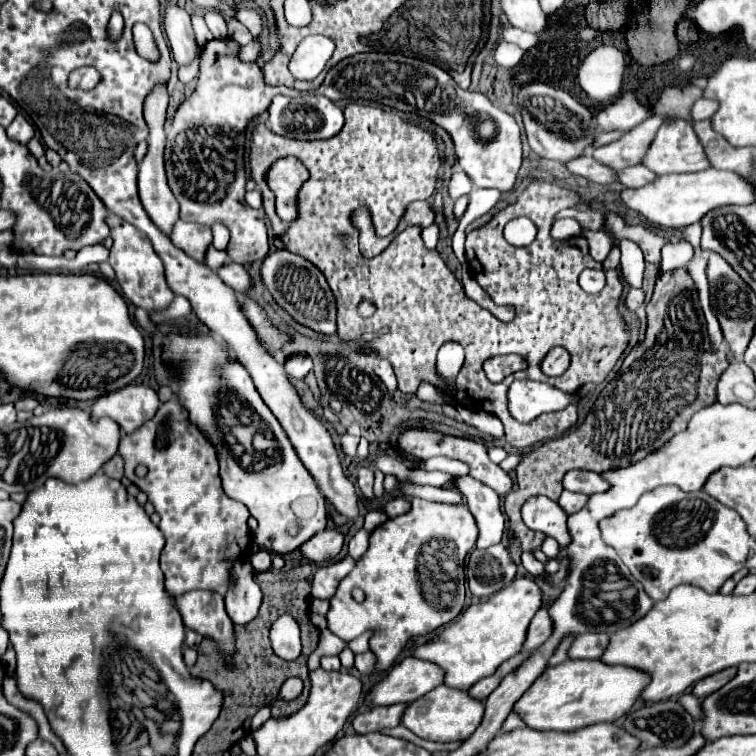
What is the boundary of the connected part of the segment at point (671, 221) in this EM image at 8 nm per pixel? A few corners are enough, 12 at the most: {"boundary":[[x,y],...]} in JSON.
{"boundary":[[733,171],[659,175],[621,201],[681,229],[727,205],[755,203]]}

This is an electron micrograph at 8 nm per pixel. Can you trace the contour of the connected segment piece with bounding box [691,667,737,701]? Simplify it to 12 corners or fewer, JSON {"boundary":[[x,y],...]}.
{"boundary":[[737,667],[695,683],[691,693],[703,701],[735,677]]}

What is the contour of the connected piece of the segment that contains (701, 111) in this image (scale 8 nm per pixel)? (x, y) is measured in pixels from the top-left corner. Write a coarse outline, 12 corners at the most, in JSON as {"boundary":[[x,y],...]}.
{"boundary":[[701,97],[691,109],[695,121],[709,119],[717,101]]}

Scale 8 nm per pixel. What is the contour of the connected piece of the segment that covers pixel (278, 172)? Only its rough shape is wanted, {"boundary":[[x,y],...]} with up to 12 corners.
{"boundary":[[295,157],[275,161],[267,183],[277,215],[297,219],[297,193],[309,171]]}

